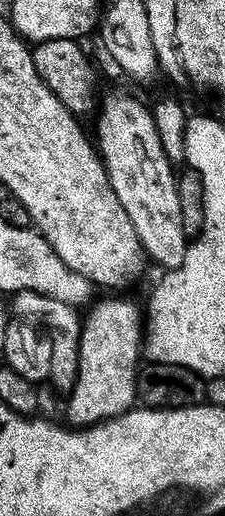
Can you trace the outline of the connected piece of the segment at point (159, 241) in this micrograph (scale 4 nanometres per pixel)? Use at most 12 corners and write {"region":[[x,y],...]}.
{"region":[[109,92],[95,147],[141,249],[183,262],[177,176],[152,111]]}

